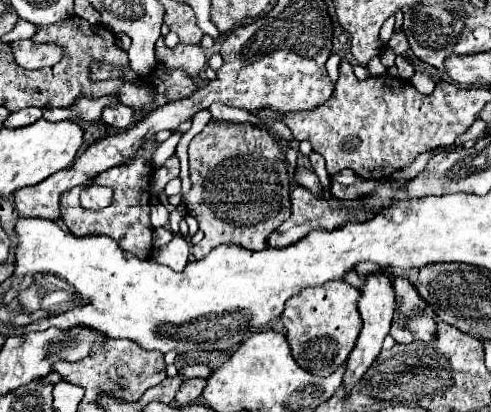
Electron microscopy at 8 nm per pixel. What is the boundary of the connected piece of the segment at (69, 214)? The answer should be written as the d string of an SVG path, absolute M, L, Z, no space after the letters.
M133 158L129 164L113 166L105 172L101 172L97 178L91 178L89 183L101 186L111 186L115 196L113 204L107 206L107 210L91 212L79 206L79 194L85 185L75 186L61 194L61 220L69 228L73 236L87 236L87 234L105 234L125 250L133 252L137 258L145 260L151 256L151 238L153 238L153 226L149 222L149 208L151 208L151 192L149 192L149 178L151 178L153 166L145 158Z

